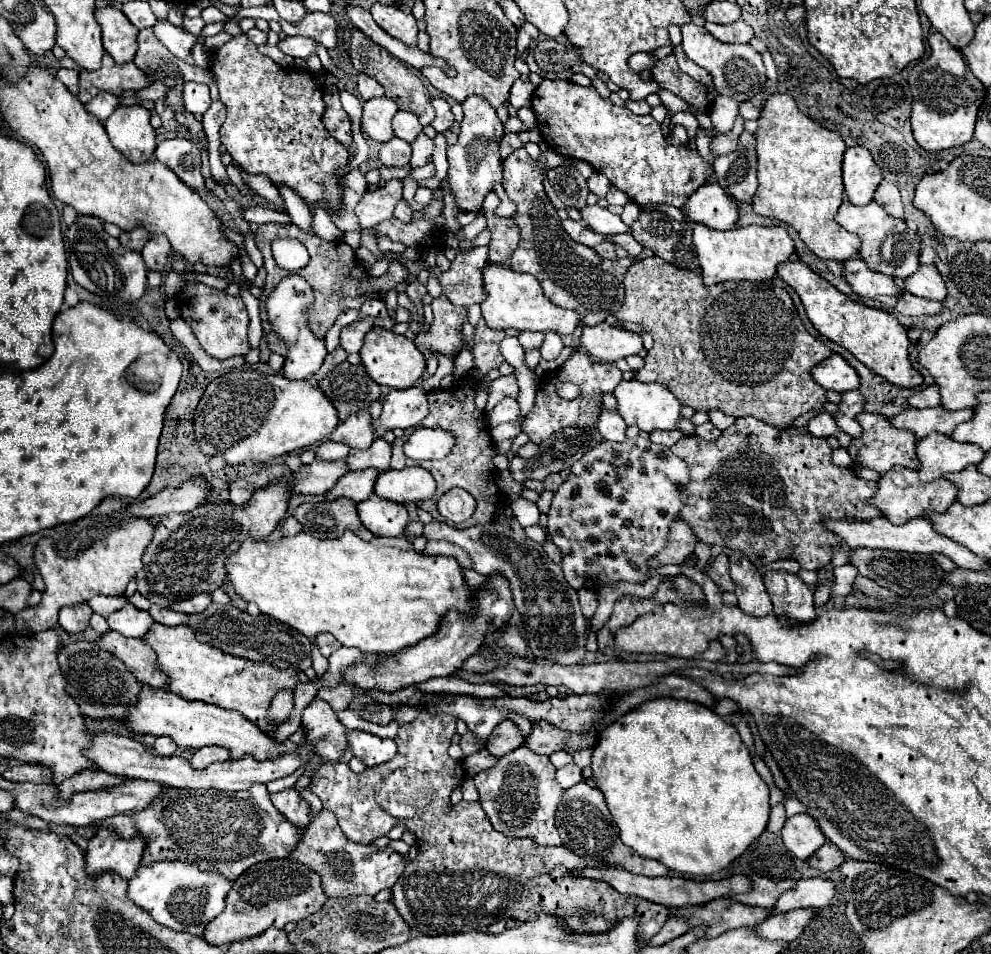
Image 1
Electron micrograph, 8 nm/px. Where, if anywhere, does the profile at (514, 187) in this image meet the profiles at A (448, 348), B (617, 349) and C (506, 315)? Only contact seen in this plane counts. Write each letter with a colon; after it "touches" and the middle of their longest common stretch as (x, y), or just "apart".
A: apart
B: touches (593, 325)
C: touches (545, 294)

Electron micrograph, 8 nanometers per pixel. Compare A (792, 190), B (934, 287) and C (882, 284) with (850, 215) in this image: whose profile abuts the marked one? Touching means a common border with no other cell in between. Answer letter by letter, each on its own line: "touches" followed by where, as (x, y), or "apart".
A: touches (846, 229)
B: touches (912, 273)
C: touches (873, 270)

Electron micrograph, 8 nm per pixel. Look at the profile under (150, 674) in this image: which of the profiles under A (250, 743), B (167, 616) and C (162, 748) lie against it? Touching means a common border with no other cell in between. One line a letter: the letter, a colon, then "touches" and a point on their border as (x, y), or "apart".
A: touches (153, 686)
B: apart
C: apart

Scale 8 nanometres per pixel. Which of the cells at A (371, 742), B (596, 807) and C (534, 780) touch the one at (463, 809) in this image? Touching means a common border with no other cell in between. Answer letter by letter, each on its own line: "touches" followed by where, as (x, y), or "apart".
A: touches (389, 760)
B: touches (584, 856)
C: touches (511, 836)

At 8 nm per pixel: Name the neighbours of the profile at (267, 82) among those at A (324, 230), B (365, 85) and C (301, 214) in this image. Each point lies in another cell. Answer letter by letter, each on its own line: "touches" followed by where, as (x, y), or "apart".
A: touches (319, 206)
B: apart
C: touches (296, 192)

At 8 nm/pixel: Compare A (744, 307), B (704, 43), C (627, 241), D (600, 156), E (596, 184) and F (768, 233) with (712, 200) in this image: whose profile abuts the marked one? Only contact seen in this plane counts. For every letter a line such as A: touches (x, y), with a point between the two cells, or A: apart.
A: apart
B: apart
C: apart
D: touches (692, 193)
E: apart
F: touches (710, 227)

